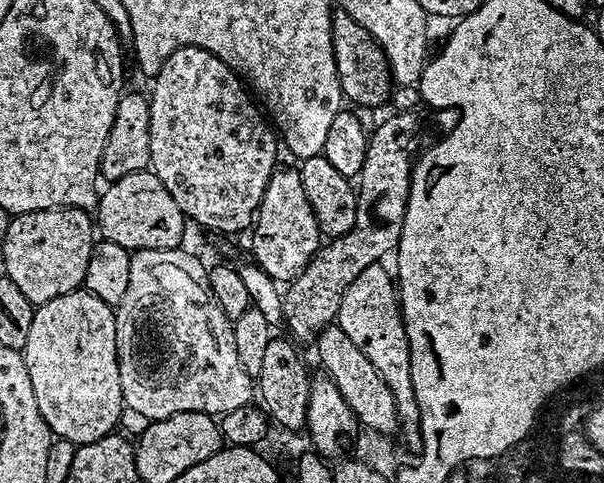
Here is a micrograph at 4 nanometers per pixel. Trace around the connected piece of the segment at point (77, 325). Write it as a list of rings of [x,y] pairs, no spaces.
[[[84,290],[68,292],[59,298],[51,298],[46,304],[36,305],[23,355],[39,414],[43,414],[54,437],[62,436],[72,446],[80,446],[108,436],[118,427],[123,401],[115,342],[114,305]]]

